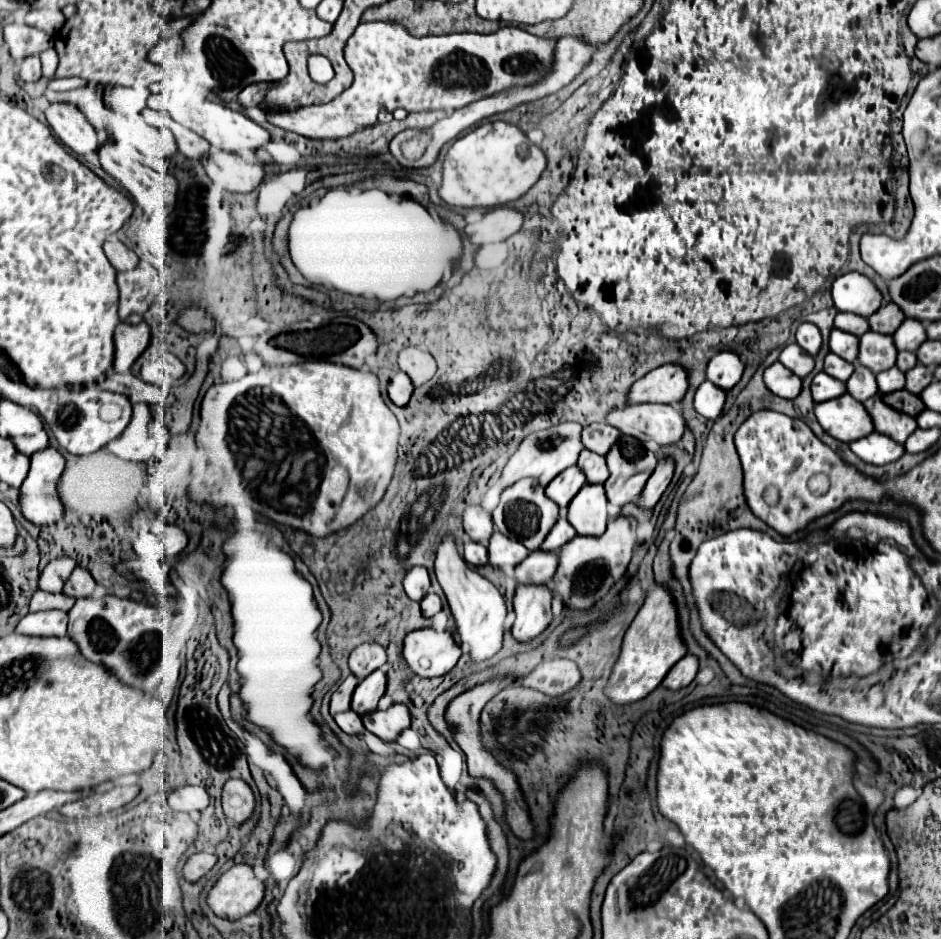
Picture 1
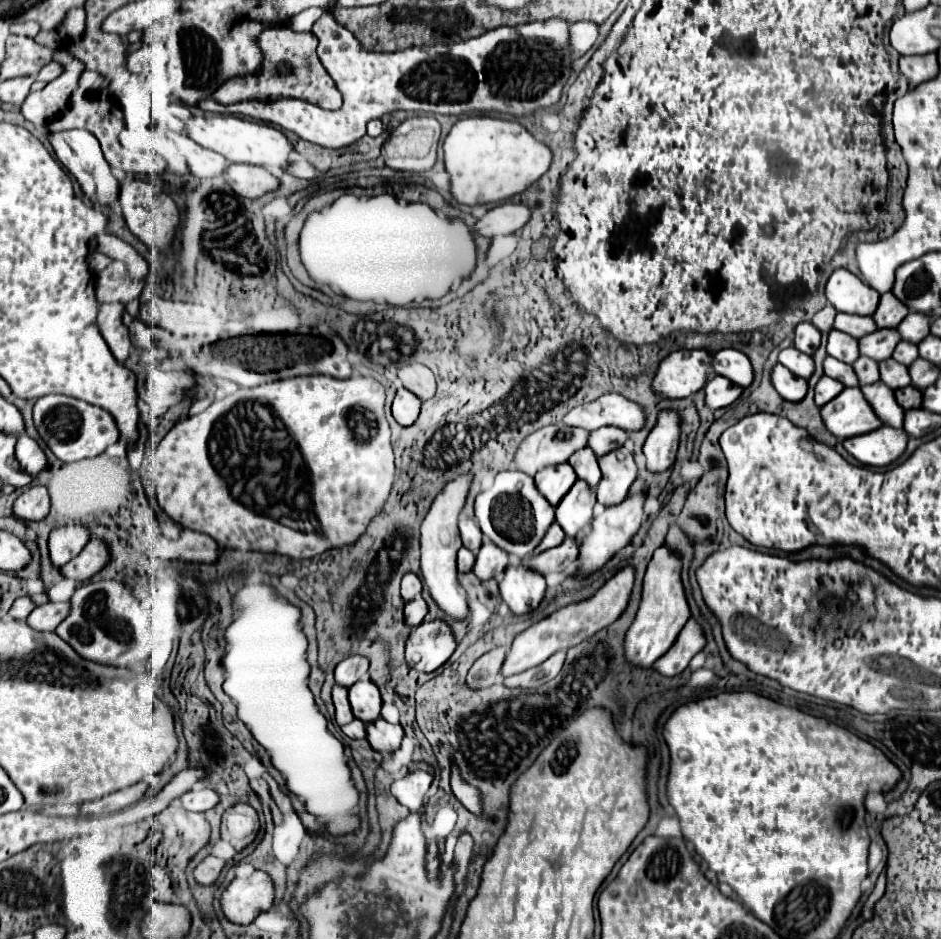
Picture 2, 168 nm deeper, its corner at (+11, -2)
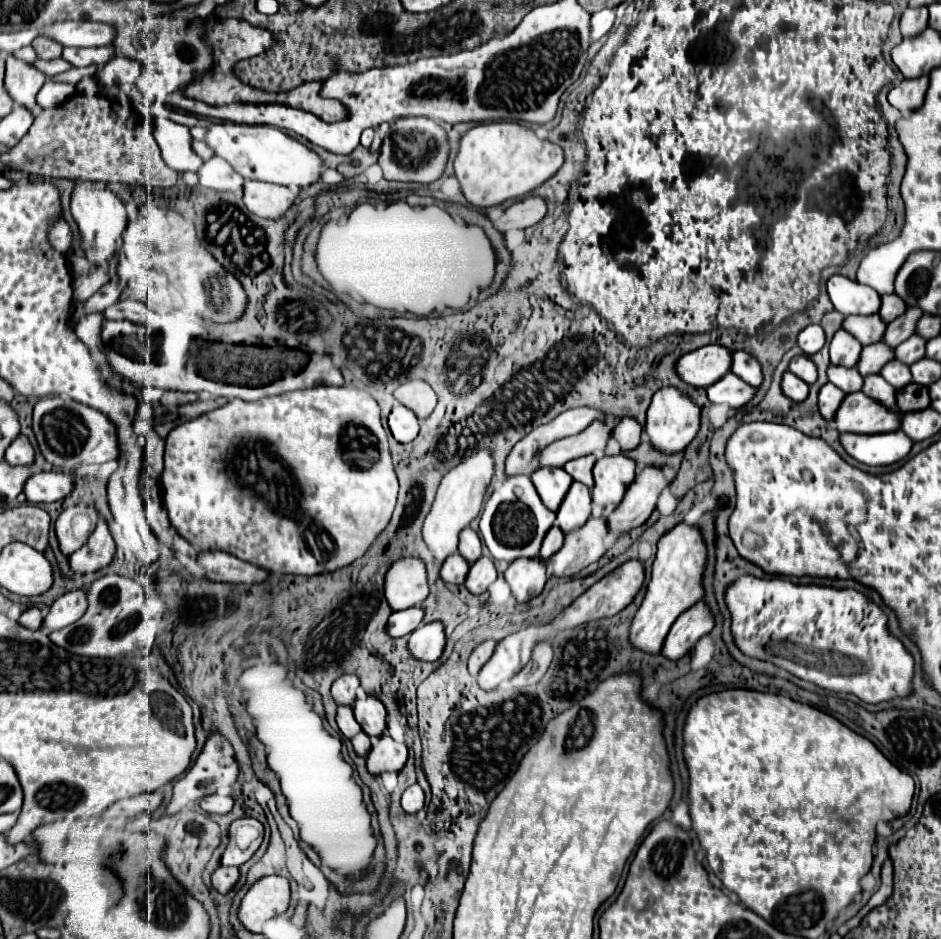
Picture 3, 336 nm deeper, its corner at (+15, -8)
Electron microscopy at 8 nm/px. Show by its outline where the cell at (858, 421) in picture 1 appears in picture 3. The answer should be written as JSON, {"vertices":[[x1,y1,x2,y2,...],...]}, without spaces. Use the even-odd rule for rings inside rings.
{"vertices":[[861,391,849,393,835,413,835,427,839,433,889,433,897,431,899,415,889,409,881,409,877,401,865,397]]}

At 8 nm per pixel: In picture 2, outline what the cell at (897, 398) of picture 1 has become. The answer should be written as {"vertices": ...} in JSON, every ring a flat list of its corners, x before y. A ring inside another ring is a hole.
{"vertices":[[909,385,909,387,897,389,897,391,895,391,895,399,897,399,897,403,899,403,905,411,907,411,907,409,917,409,917,407,921,407,921,403,923,403,923,393,917,391,913,385]]}

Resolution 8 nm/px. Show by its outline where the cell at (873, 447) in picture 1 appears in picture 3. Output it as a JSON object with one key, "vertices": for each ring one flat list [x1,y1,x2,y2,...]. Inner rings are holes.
{"vertices":[[901,431,879,433,873,437,851,437,851,433,843,433,839,437,843,449,863,465,891,465,909,455,913,441,905,437]]}

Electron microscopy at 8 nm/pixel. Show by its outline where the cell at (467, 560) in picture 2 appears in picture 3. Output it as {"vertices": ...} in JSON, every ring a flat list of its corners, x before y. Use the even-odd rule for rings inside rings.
{"vertices":[[455,553,453,557,447,557,447,561,443,563,441,579,447,581,447,583,461,585,467,577,467,571,469,571,469,563,459,553]]}

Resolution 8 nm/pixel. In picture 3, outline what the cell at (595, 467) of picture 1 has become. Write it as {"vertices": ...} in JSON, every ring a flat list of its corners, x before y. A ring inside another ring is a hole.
{"vertices":[[585,455,585,457,577,457,577,459,569,461,569,463,565,463,563,469,567,469,567,473,569,473,575,481,579,481,579,483,587,485,589,489,593,489,591,469,593,469,595,461,597,461,597,459,595,459,593,455]]}

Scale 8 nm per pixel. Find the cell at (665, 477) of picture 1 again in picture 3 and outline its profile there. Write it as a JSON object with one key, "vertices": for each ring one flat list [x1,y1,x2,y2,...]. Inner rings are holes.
{"vertices":[[665,387,655,393,653,403,647,411,647,425,645,425,645,433,655,451,665,455,683,451,693,441,697,429,699,429,699,407,687,395,683,395,675,387]]}

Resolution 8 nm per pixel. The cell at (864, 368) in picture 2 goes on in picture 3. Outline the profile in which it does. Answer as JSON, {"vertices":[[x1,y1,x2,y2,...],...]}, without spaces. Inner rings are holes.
{"vertices":[[875,343,869,347,863,347,859,363,857,363,857,371,861,373,861,377,879,373,881,367,893,359,893,349,889,349,885,343]]}

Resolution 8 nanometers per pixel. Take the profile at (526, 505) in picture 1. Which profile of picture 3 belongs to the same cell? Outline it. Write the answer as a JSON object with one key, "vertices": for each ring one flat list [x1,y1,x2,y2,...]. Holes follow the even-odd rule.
{"vertices":[[515,475,505,477,501,487,497,487,487,497,485,507,479,515,479,533,493,559,511,563,519,557,537,557,541,541,551,529,553,521,555,513,541,503,531,479,527,475]]}

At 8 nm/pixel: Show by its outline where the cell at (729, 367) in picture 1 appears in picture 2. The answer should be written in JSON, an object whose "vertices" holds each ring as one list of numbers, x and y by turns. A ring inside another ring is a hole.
{"vertices":[[721,349,713,357,713,369,717,375,731,379,741,387,749,387,753,383,753,367,745,353,737,349]]}

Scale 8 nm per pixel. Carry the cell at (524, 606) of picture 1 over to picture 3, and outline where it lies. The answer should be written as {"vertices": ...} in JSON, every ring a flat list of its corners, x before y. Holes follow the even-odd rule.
{"vertices":[[541,559,513,561,505,571,505,581,509,583,517,603,527,603,543,591,543,585,547,581,545,563]]}

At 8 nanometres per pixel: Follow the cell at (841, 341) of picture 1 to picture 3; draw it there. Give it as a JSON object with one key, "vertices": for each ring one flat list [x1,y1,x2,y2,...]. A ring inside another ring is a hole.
{"vertices":[[839,329,835,333,835,337,831,339,831,345,829,345,831,363,833,365,843,365,843,367,855,367,861,349,863,349,861,343,853,335]]}

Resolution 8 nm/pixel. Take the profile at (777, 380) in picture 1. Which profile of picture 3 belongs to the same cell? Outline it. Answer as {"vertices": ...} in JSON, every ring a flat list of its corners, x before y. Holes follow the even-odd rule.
{"vertices":[[785,373,783,375,783,381,781,381,781,389,783,389,783,393,789,397,789,399,793,399,793,401,805,401,805,397,807,397,807,393,809,393,809,385,805,383,805,381,801,381,799,377,795,377,793,373]]}

